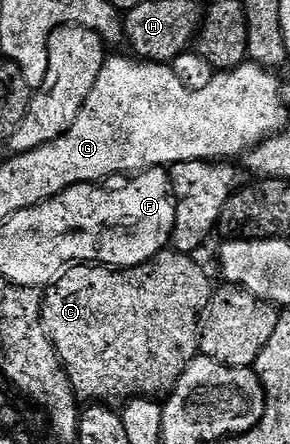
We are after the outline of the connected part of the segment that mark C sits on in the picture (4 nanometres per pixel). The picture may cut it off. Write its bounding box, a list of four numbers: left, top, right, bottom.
[42,250,212,406]

